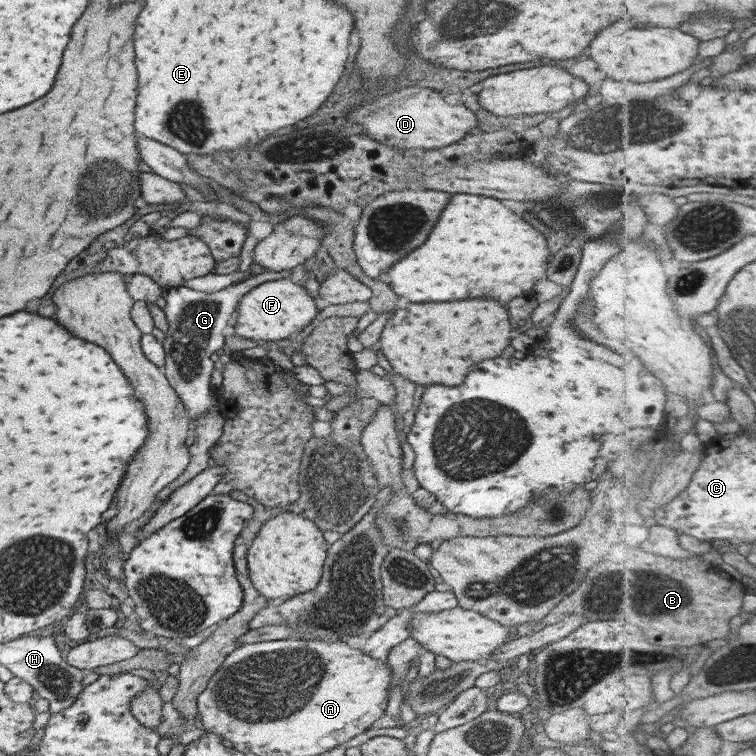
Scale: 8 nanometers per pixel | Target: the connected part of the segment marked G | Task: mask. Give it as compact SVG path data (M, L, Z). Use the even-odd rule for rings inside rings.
M242 280L213 293L204 293L181 285L164 289L160 294L165 300L162 311L167 322L167 330L161 342L164 350L161 371L182 402L183 410L189 418L190 432L185 441L187 446L194 439L194 420L217 404L215 392L213 395L209 393L209 387L212 388L210 376L217 368L214 352L222 347L223 337L232 322L236 304L246 291Z

